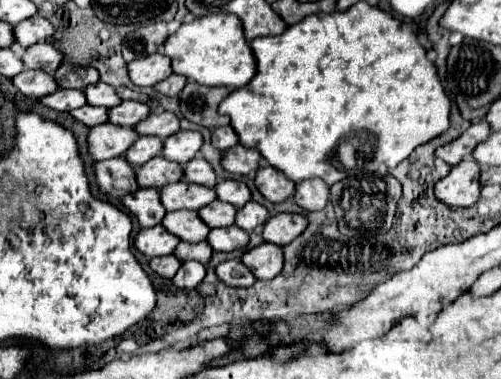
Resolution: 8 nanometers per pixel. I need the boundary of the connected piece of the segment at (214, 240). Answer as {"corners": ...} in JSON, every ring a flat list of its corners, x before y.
{"corners":[[231,225,223,229,211,229,207,241,215,251,235,251,249,245,249,233,237,225]]}

